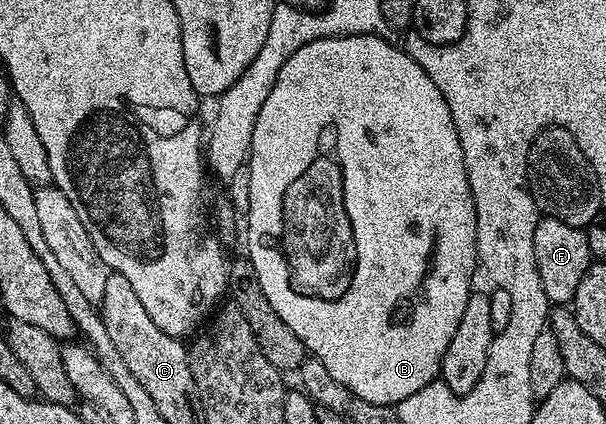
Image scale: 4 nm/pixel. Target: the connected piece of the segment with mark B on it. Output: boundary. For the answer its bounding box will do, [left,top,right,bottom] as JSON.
[247,33,479,408]

